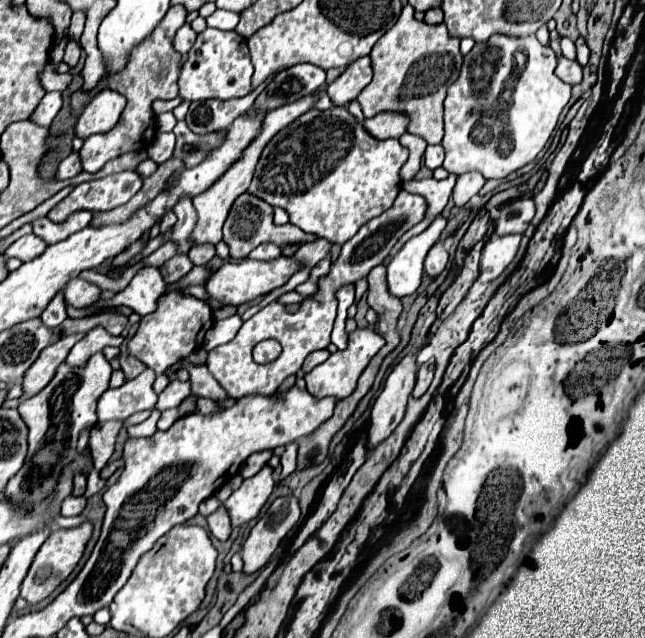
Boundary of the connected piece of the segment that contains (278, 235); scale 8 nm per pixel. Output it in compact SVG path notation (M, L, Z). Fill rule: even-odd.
M243 193L233 203L231 213L229 213L227 221L225 221L223 241L229 247L229 257L231 259L245 259L261 243L269 243L271 241L271 243L283 247L283 245L289 245L289 243L309 243L309 241L315 241L315 235L307 235L299 227L293 227L291 223L287 223L283 227L275 225L273 223L273 209L265 201L249 195L249 193Z

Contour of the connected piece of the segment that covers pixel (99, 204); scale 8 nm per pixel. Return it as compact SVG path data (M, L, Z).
M121 171L103 179L87 181L77 185L63 201L59 201L47 217L53 223L63 223L75 211L111 211L125 205L143 185L137 171Z

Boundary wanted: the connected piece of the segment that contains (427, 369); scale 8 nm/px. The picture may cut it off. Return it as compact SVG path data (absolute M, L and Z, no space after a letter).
M433 361L423 363L423 365L419 367L419 371L417 371L417 385L415 385L415 389L413 389L413 397L421 397L421 395L429 389L431 379L433 379L433 369L435 369Z

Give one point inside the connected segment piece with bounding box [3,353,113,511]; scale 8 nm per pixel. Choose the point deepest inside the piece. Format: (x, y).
(56, 416)

